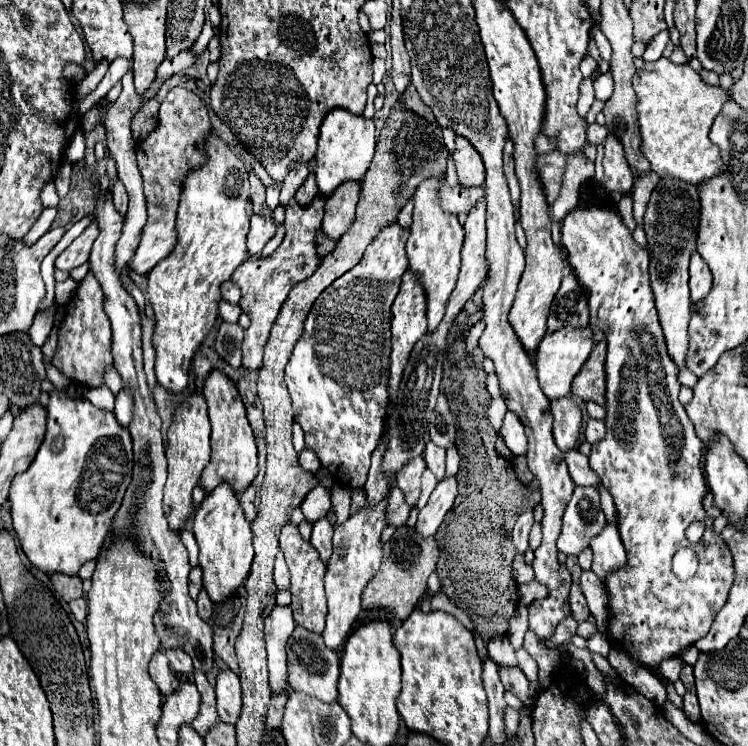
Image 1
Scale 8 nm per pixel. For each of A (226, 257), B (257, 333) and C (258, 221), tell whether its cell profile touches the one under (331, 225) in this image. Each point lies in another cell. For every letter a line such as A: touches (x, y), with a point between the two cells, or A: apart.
A: apart
B: touches (323, 212)
C: apart

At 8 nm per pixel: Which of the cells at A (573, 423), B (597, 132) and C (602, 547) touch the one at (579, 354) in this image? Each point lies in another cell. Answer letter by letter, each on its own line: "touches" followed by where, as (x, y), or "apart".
A: touches (560, 398)
B: apart
C: apart

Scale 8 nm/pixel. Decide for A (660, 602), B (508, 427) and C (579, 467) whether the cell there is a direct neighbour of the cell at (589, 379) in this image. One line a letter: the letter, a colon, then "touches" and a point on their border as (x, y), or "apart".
A: touches (605, 372)
B: apart
C: apart

